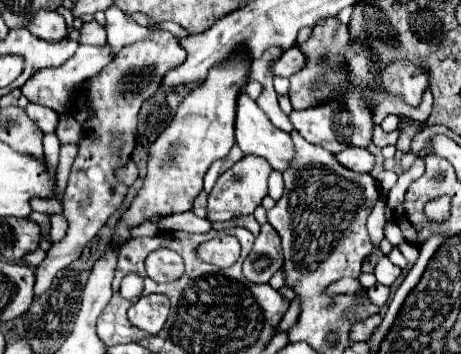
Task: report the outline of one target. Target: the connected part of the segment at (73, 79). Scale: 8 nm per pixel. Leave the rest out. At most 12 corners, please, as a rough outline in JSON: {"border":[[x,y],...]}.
{"border":[[79,45],[65,65],[23,85],[31,103],[67,113],[81,81],[97,75],[111,47]]}

